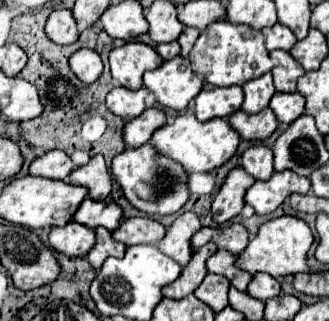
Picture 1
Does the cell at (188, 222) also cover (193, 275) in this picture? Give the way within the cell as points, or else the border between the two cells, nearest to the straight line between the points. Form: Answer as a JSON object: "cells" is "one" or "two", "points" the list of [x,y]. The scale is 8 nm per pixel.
{"cells":"two","points":[[182,268],[185,268],[189,264],[193,251]]}

